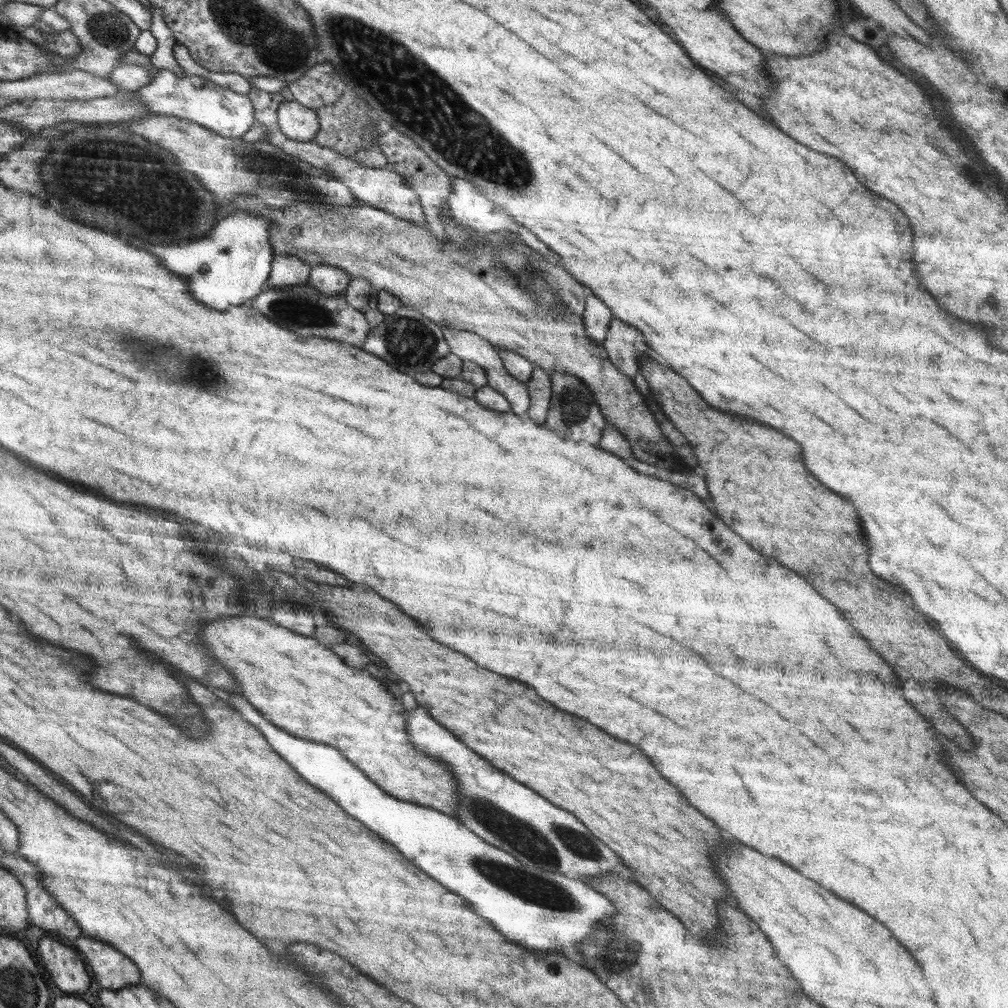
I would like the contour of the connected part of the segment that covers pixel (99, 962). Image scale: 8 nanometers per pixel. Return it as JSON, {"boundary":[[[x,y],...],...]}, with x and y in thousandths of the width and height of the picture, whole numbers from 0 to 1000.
{"boundary":[[[87,929],[78,931],[73,937],[84,946],[85,954],[93,961],[101,981],[117,982],[139,975],[139,962],[122,944],[117,944],[111,938]]]}

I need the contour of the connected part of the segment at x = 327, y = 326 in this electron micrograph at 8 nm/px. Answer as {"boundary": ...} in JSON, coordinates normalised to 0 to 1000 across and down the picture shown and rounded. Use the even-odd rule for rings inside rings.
{"boundary":[[[305,280],[297,283],[279,284],[279,286],[274,287],[269,286],[268,288],[261,287],[259,292],[248,300],[248,304],[256,304],[256,310],[264,312],[264,315],[272,315],[272,312],[274,312],[274,319],[278,323],[292,327],[300,335],[315,333],[357,343],[369,325],[362,316],[362,311],[353,308],[344,301],[341,290],[333,294],[320,294],[309,286]],[[272,300],[274,300],[274,304],[272,304]]]}

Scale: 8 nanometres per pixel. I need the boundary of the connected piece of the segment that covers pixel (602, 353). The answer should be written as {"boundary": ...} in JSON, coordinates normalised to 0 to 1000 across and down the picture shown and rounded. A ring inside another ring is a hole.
{"boundary":[[[239,192],[232,195],[226,204],[218,202],[220,214],[226,214],[228,210],[234,208],[245,208],[267,216],[269,220],[267,234],[272,246],[272,255],[293,254],[309,266],[313,263],[325,263],[342,268],[348,277],[362,276],[373,291],[377,288],[389,290],[398,299],[398,304],[408,304],[416,308],[425,317],[433,319],[438,325],[445,323],[450,327],[466,327],[470,331],[476,331],[493,346],[507,347],[528,361],[537,363],[542,369],[563,369],[565,373],[574,375],[588,389],[600,417],[609,425],[613,425],[612,428],[624,438],[630,454],[650,463],[679,468],[679,460],[673,456],[669,444],[655,429],[653,418],[630,379],[611,367],[598,342],[590,340],[581,331],[578,315],[560,305],[548,306],[548,310],[538,312],[542,308],[534,304],[532,294],[526,292],[524,288],[518,288],[514,280],[510,280],[512,276],[506,270],[502,270],[498,262],[494,262],[490,244],[486,240],[478,242],[474,240],[470,249],[458,252],[448,240],[437,244],[423,223],[395,216],[360,199],[328,207],[312,205],[308,201],[294,201],[273,207],[264,204],[264,201],[254,193]]]}

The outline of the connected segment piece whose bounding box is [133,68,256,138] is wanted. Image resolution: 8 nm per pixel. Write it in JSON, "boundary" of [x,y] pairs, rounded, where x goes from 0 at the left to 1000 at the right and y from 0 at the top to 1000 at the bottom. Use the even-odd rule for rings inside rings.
{"boundary":[[[159,67],[151,80],[132,89],[132,93],[136,93],[138,103],[144,103],[150,113],[186,117],[219,135],[239,136],[254,121],[251,103],[245,94],[236,93],[196,74],[175,75]]]}

